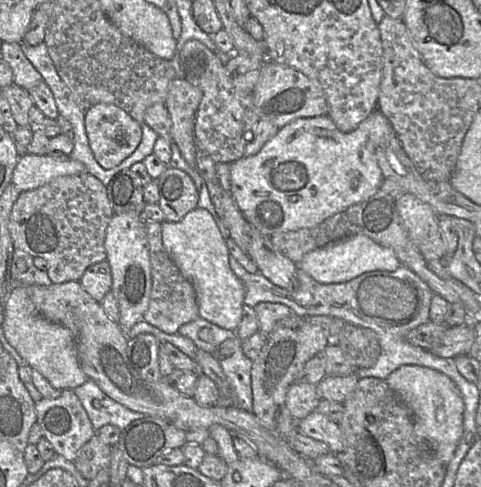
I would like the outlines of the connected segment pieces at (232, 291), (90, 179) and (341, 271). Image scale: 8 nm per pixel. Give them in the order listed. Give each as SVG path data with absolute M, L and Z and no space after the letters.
M197 207L178 222L164 221L163 246L196 292L199 317L216 326L236 331L242 321L245 288L229 265L229 251L212 215Z
M89 173L60 176L41 187L19 193L10 213L9 233L15 248L46 260L52 283L79 281L89 266L106 260L104 242L113 214L106 186L98 178Z
M362 234L353 235L315 249L307 253L297 264L298 269L322 284L347 282L369 271L394 271L400 265L400 261L392 249L381 246Z

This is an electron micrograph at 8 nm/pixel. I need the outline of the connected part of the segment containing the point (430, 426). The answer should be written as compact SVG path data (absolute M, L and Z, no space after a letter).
M416 365L399 367L385 381L409 407L416 432L431 444L447 466L463 433L464 402L457 386L445 374Z

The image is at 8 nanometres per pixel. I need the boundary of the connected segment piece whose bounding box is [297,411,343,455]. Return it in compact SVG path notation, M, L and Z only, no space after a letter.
M312 412L297 423L297 430L307 437L324 442L329 446L330 453L337 455L343 450L343 435L337 421L319 412Z

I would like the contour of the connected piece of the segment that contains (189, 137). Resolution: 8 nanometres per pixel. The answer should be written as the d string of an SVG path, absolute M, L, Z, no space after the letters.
M182 78L170 82L165 101L171 121L171 139L188 165L195 167L194 124L197 109L202 98L199 87Z

